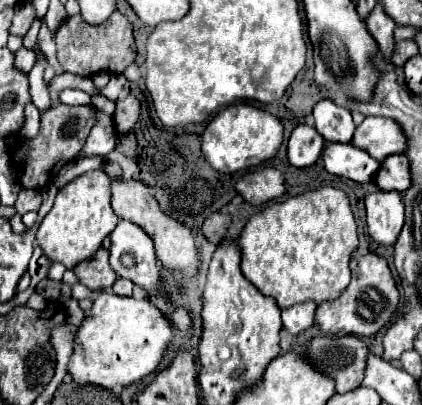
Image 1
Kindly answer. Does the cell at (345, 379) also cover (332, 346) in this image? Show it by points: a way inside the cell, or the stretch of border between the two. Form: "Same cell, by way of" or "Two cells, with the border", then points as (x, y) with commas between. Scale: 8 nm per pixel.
Same cell, by way of (335, 364)

